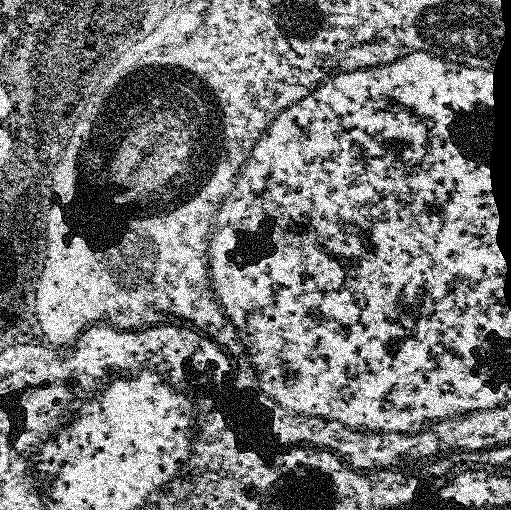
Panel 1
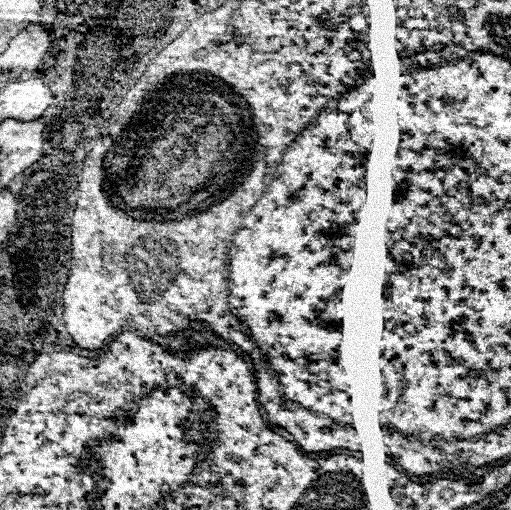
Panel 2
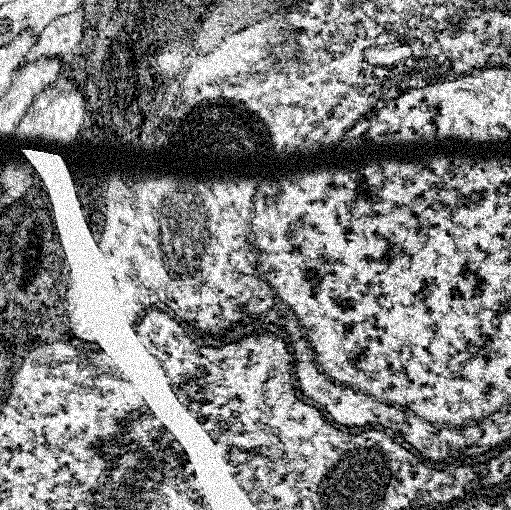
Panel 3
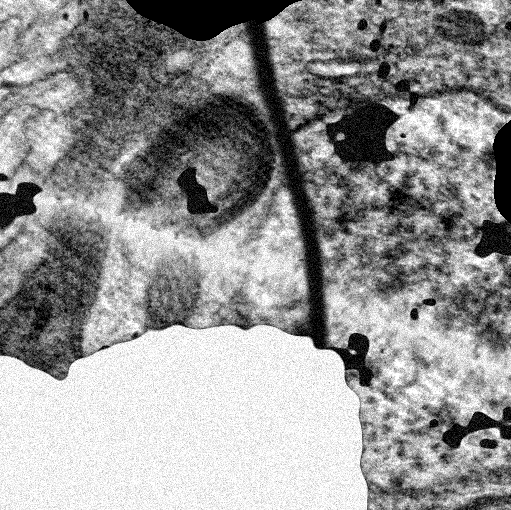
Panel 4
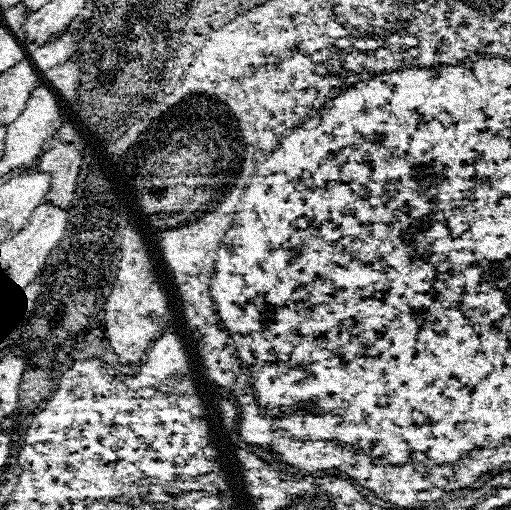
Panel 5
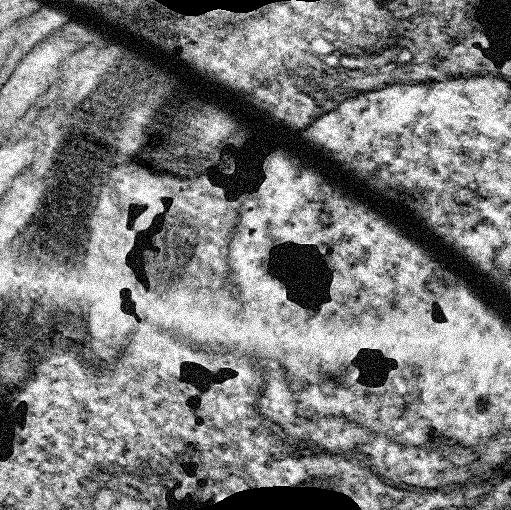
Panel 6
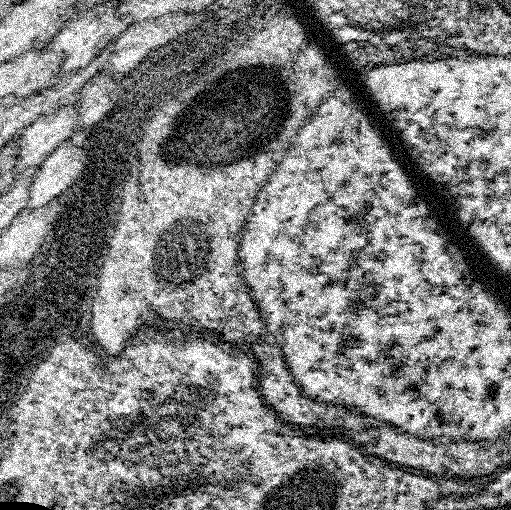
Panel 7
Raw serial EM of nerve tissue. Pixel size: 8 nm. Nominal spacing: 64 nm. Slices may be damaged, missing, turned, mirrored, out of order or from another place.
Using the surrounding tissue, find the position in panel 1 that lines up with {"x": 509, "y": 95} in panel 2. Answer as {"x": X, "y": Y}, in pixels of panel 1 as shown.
{"x": 451, "y": 93}

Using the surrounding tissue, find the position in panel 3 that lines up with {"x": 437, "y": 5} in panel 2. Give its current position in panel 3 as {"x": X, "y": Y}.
{"x": 439, "y": 17}

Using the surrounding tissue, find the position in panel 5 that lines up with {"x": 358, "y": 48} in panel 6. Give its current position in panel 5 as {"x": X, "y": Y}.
{"x": 368, "y": 31}

